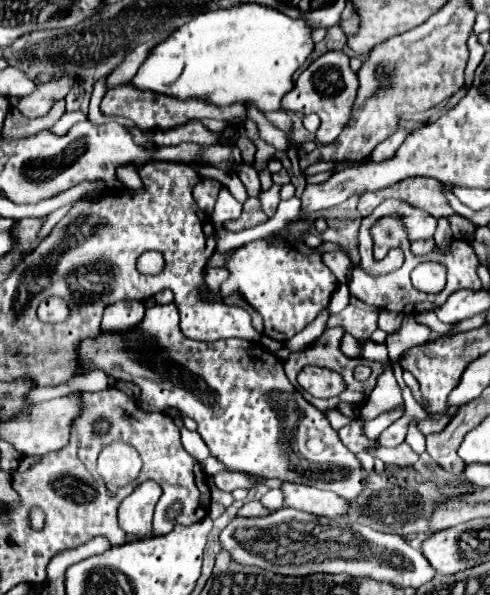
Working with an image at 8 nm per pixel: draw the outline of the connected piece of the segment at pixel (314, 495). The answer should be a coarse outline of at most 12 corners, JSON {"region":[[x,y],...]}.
{"region":[[284,483],[286,507],[348,517],[350,503],[332,491]]}

